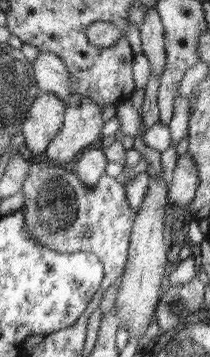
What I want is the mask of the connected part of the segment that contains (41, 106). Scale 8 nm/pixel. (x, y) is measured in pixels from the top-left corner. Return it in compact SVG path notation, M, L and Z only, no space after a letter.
M38 93L21 126L25 146L33 156L47 151L54 136L62 130L66 107L67 104L53 93Z

